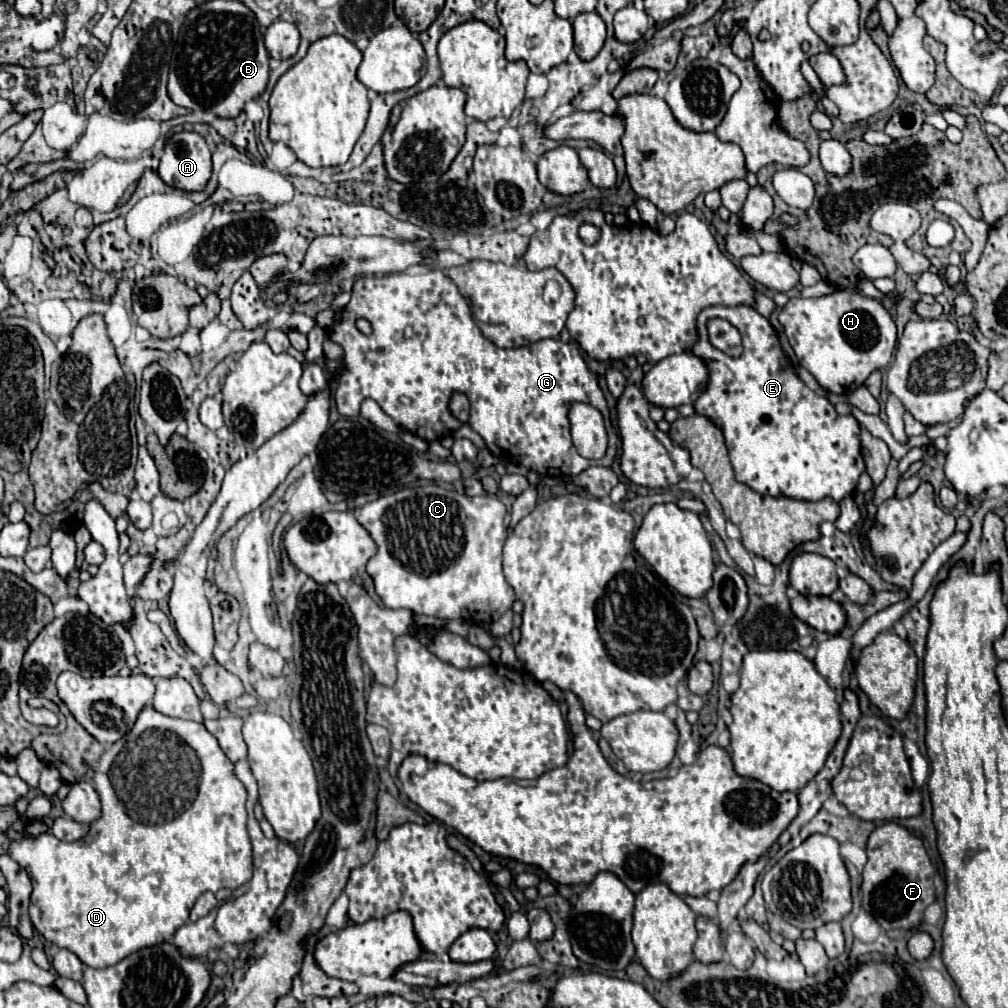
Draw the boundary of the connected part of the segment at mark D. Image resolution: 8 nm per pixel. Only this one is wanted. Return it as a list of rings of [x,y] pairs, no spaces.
[[[151,705],[143,707],[143,711],[139,713],[133,729],[129,731],[129,739],[127,735],[121,737],[119,741],[115,741],[99,759],[99,765],[95,767],[95,791],[99,793],[99,799],[103,803],[103,813],[97,821],[93,821],[89,825],[89,831],[85,837],[81,837],[79,841],[59,841],[53,833],[45,831],[37,837],[23,837],[19,841],[13,841],[9,847],[9,855],[29,873],[31,883],[33,883],[33,895],[31,895],[31,907],[29,907],[29,917],[33,919],[33,927],[51,943],[65,947],[69,951],[73,951],[87,967],[109,967],[109,965],[117,965],[119,961],[123,961],[127,955],[143,949],[143,947],[153,947],[159,945],[163,941],[169,941],[173,937],[173,933],[187,923],[189,919],[189,911],[195,905],[195,899],[205,893],[205,891],[219,891],[221,887],[227,889],[237,889],[243,883],[247,883],[251,879],[253,873],[253,861],[251,861],[251,841],[247,835],[247,811],[245,811],[245,801],[247,801],[247,789],[245,785],[237,779],[235,775],[235,765],[227,759],[227,755],[221,751],[217,739],[205,729],[203,723],[195,723],[195,721],[185,721],[185,719],[177,719],[177,717],[165,717],[159,711],[155,711]]]

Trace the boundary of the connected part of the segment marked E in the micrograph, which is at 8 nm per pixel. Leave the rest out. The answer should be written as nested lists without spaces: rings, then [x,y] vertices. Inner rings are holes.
[[[713,305],[703,309],[703,313],[699,313],[697,325],[699,325],[699,341],[691,347],[691,351],[707,361],[709,383],[705,393],[695,401],[695,409],[699,415],[709,417],[723,431],[737,481],[749,485],[753,491],[761,495],[773,495],[773,497],[785,495],[803,501],[819,501],[823,497],[843,501],[845,497],[851,497],[855,493],[859,475],[865,471],[865,463],[861,457],[861,441],[859,441],[861,433],[859,421],[853,415],[841,417],[829,399],[815,395],[795,375],[793,365],[789,363],[787,355],[779,345],[775,329],[755,309],[747,309],[745,305],[739,307]],[[715,317],[729,321],[741,333],[743,353],[739,357],[729,357],[709,343],[707,321]]]

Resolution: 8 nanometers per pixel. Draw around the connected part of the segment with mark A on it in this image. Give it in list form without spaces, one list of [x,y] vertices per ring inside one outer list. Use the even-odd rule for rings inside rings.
[[[181,131],[167,139],[159,177],[183,191],[201,191],[211,177],[211,151],[199,133]]]

